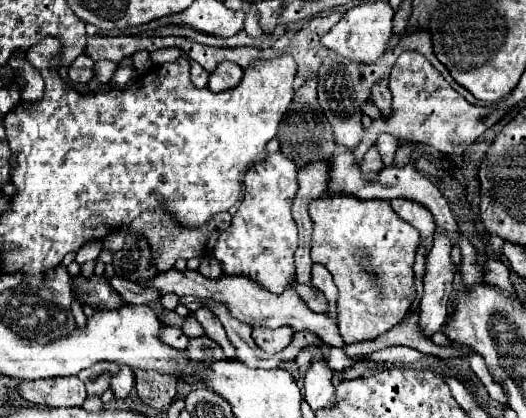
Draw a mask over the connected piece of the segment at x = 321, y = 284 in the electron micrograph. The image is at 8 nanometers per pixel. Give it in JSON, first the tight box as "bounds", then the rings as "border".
{"bounds":[313,264,337,318],"border":[[[319,264],[313,266],[313,286],[325,294],[325,298],[329,300],[329,314],[335,318],[335,316],[337,316],[337,310],[335,310],[337,288],[335,288],[335,284],[333,284],[331,274],[329,274],[323,266],[319,266]]]}

